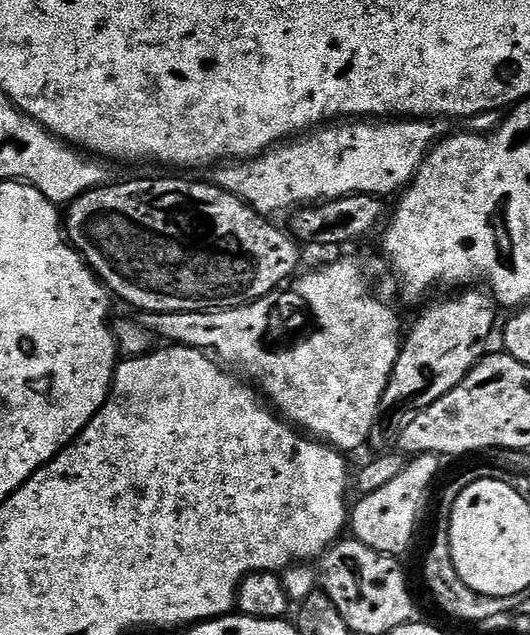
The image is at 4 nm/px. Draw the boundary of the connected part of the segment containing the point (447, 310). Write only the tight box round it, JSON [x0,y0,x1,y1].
[369,288,497,452]

